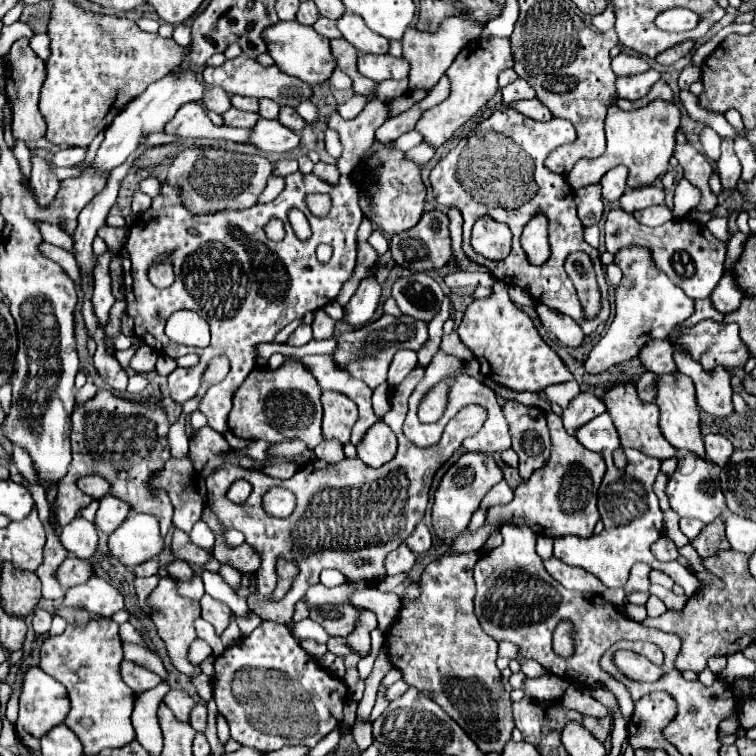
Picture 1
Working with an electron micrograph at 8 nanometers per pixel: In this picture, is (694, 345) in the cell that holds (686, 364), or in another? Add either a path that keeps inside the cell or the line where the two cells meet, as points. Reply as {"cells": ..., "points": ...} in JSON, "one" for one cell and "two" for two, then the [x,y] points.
{"cells":"two","points":[[680,326],[680,349],[683,349],[686,354],[692,356],[693,360],[701,363],[706,373],[712,373],[712,369],[714,369]]}

